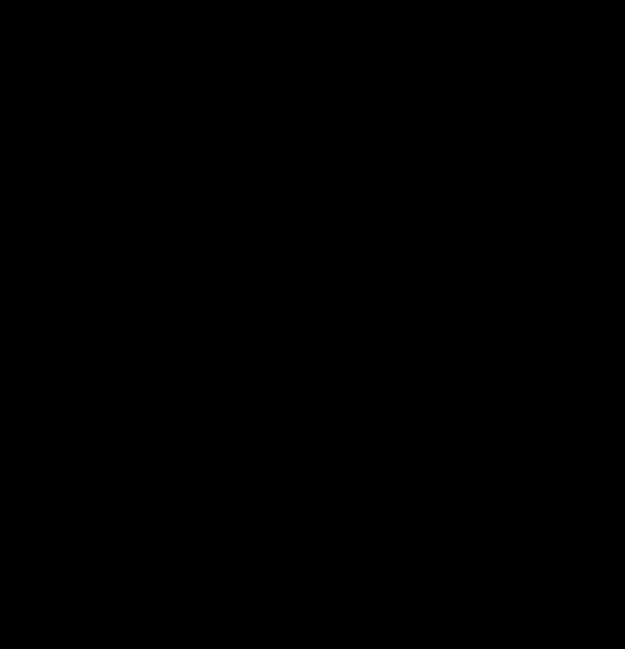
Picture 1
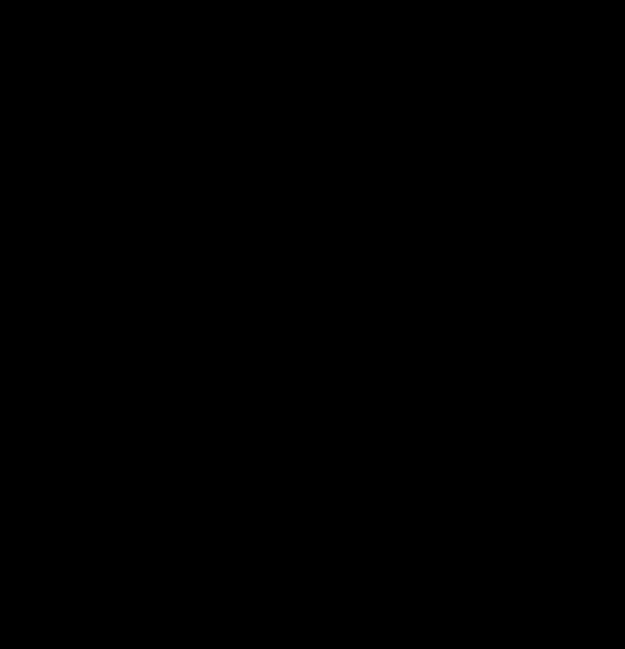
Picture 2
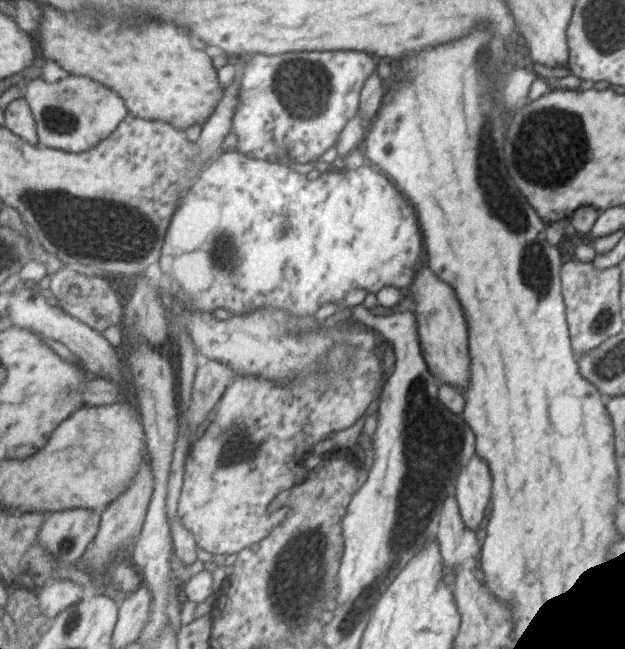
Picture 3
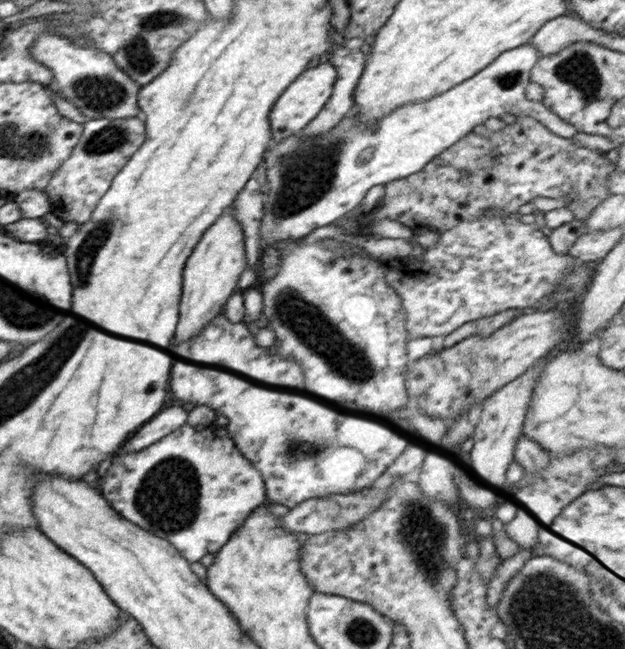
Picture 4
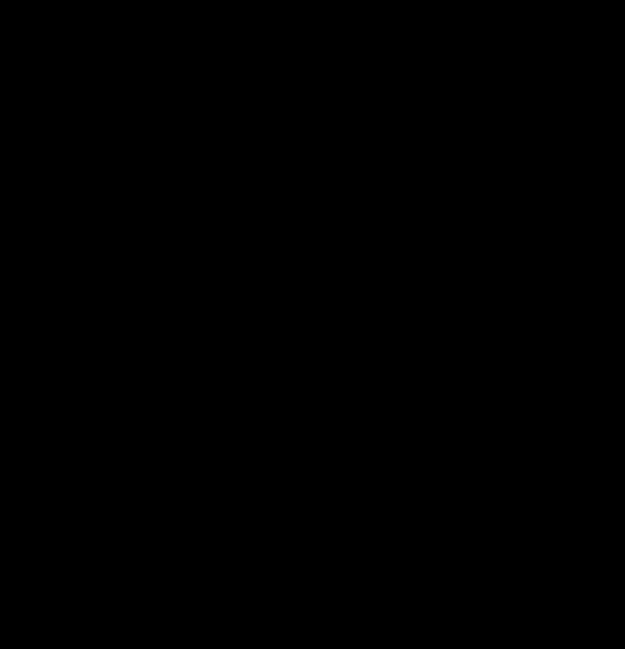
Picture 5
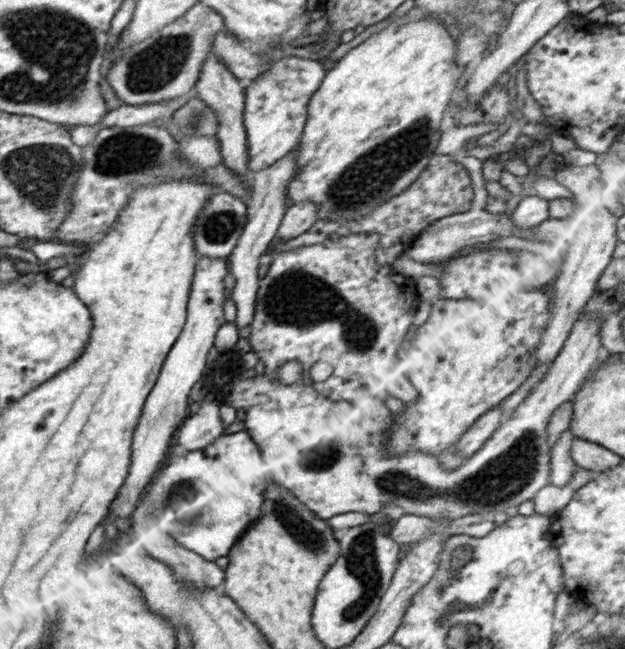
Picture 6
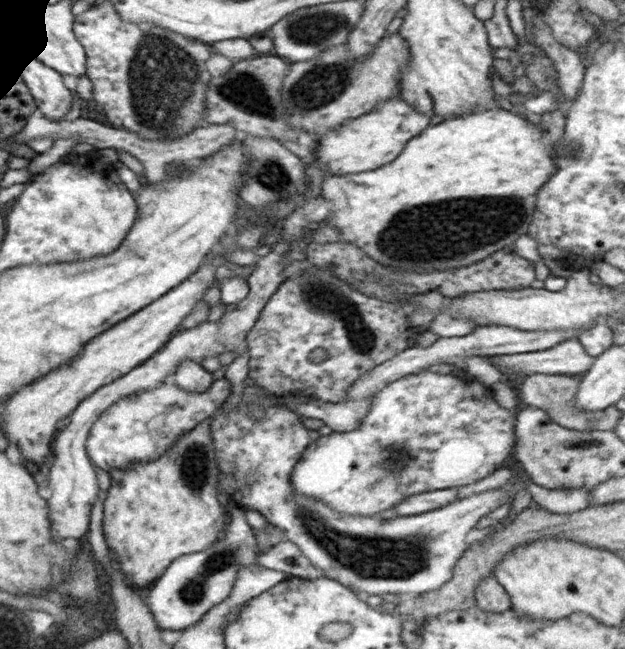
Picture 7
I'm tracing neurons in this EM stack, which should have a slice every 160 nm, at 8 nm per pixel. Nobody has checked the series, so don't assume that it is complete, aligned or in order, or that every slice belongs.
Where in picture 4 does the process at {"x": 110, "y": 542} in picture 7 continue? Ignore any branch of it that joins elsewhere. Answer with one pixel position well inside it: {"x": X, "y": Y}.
{"x": 257, "y": 573}

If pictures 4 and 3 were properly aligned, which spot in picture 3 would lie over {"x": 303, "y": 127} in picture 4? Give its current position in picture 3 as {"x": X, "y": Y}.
{"x": 454, "y": 470}

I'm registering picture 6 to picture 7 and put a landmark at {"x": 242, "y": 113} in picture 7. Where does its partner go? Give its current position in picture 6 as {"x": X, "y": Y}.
{"x": 142, "y": 179}

